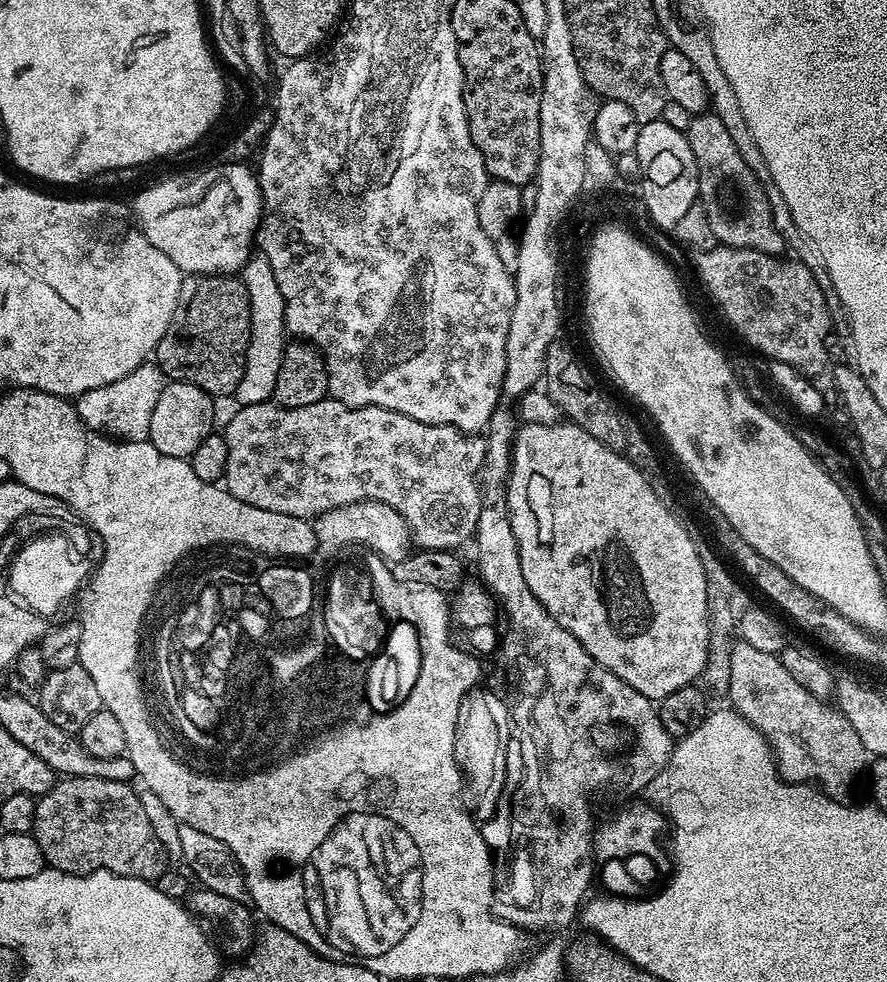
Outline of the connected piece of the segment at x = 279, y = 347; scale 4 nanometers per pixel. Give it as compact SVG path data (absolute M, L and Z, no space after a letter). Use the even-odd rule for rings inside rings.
M263 254L249 259L242 269L246 294L250 294L250 338L244 351L244 369L234 395L240 405L266 404L272 400L274 382L278 382L278 366L282 364L286 347L286 325L284 322L284 299L274 279L274 270Z

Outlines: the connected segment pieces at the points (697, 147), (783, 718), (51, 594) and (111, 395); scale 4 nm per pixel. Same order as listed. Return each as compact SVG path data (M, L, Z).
M711 114L693 115L686 135L690 142L690 150L694 150L700 175L699 199L710 214L710 230L714 230L717 241L726 248L749 248L766 252L771 256L780 256L785 251L786 245L782 234L778 234L774 226L774 218L770 214L770 202L764 193L763 183L752 173L750 166L742 162L742 154L738 154L738 146L734 146L726 126L722 126L722 118Z
M737 639L732 645L730 650L730 688L729 696L733 709L739 713L744 719L746 719L761 735L763 735L768 747L772 751L773 760L776 763L776 769L781 779L788 783L794 784L815 784L821 788L829 796L833 798L844 798L856 778L865 770L870 762L870 754L862 745L861 736L858 734L854 726L851 726L850 720L842 715L840 710L834 707L831 703L828 703L825 699L816 696L814 693L802 686L796 678L790 674L790 670L786 670L783 659L777 653L767 652L766 650L758 650L755 646L750 646L745 640Z
M36 536L29 544L24 544L16 552L12 565L8 568L10 578L6 581L7 587L17 601L23 604L27 611L35 612L36 615L45 618L51 617L51 612L56 612L63 606L64 600L68 600L81 591L82 585L89 579L90 564L88 560L67 540L64 536Z
M145 362L129 372L127 376L122 376L110 382L105 388L94 388L89 392L83 392L75 397L76 413L80 415L80 420L85 426L91 428L93 432L100 433L101 436L109 437L113 440L147 440L150 430L150 414L154 414L154 405L158 402L158 394L162 394L166 383L164 371L154 362Z

